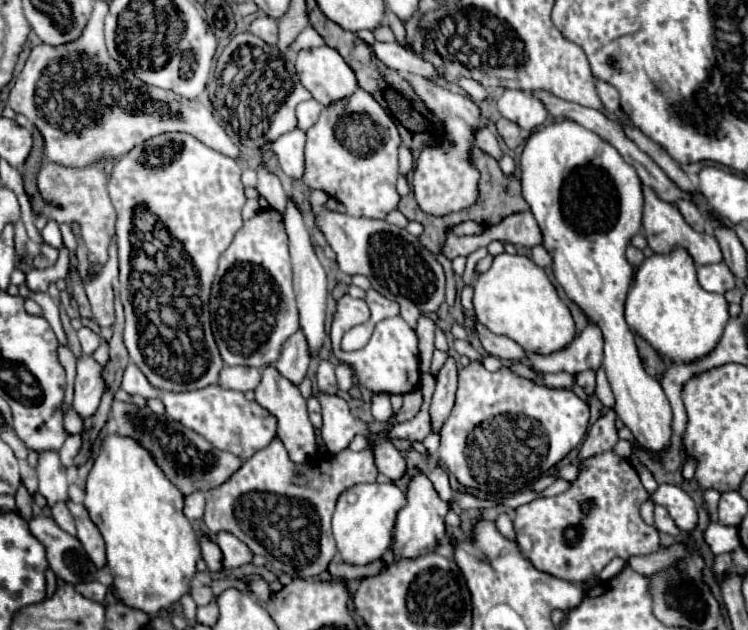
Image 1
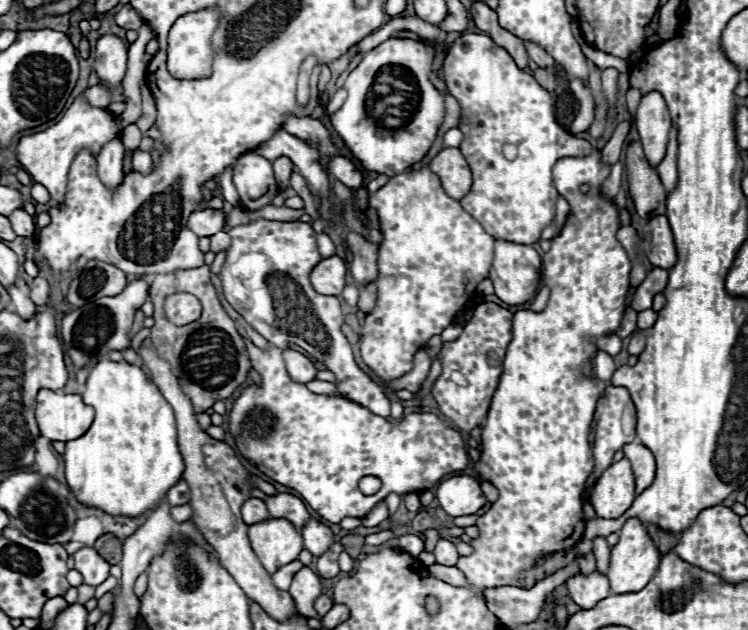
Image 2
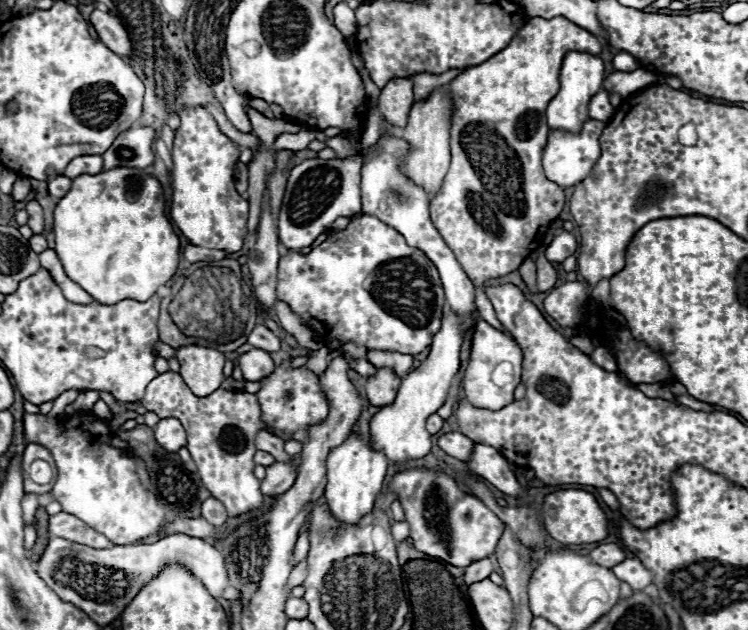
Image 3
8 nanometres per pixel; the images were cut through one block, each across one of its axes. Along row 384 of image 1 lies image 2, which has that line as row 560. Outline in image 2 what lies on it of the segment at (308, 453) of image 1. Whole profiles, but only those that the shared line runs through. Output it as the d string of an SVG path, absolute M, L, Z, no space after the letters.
M270 518L266 522L258 522L258 524L252 524L248 528L248 538L250 538L250 544L252 544L252 550L256 552L260 564L264 566L264 570L268 574L274 574L278 568L282 568L284 564L290 564L292 560L298 560L298 554L304 550L304 544L302 544L302 536L296 532L296 528L284 520L284 518Z

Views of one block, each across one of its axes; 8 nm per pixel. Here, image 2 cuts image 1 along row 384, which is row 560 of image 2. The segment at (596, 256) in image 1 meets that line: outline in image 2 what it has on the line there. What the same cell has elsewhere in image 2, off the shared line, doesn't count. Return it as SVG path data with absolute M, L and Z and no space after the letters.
M628 520L620 530L620 542L612 548L612 558L608 568L610 590L614 594L638 592L640 588L644 588L644 584L648 584L648 580L652 580L658 566L660 566L660 552L654 546L652 538L648 536L648 530L640 520Z

